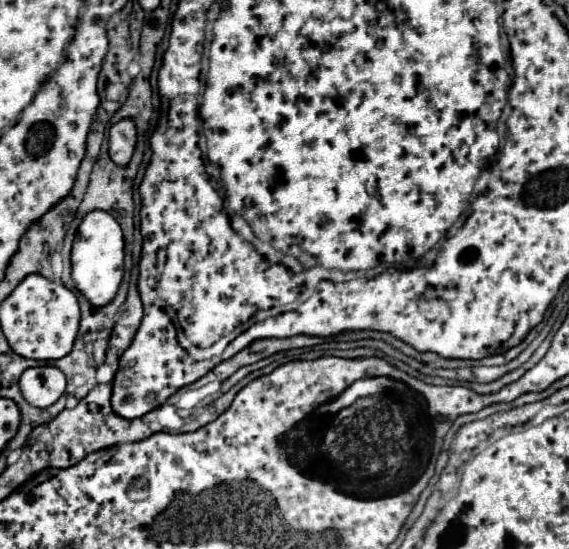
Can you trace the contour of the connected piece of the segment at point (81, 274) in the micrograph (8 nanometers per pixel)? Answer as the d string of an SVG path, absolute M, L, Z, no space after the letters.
M104 210L88 212L78 226L78 240L72 244L72 278L76 288L92 306L108 304L120 286L124 266L124 238L120 224Z

